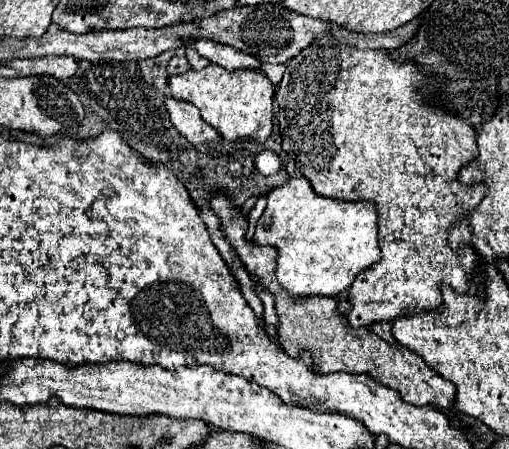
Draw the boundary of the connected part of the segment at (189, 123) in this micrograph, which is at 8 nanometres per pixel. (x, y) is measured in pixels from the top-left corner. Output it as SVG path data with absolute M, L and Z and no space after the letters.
M167 98L165 100L165 106L169 110L169 116L171 116L171 122L173 126L191 142L191 144L205 144L205 142L219 142L221 136L215 128L209 128L197 108L193 108L191 104L183 104L181 100L173 100L173 98Z

